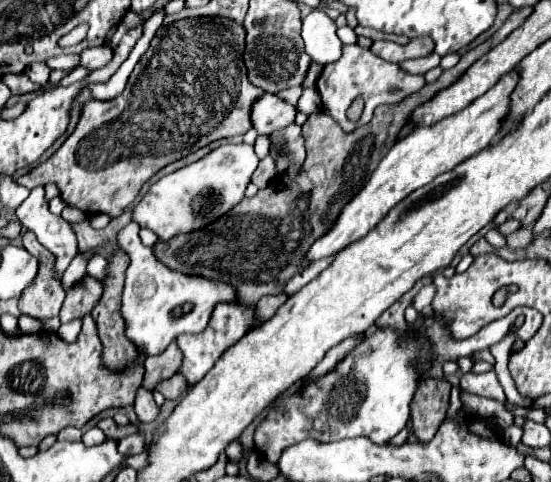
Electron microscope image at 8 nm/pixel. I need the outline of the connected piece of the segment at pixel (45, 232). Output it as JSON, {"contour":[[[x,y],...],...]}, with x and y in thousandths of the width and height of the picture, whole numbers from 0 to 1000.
{"contour":[[[80,388],[54,396],[51,413],[36,425],[36,434],[29,434],[29,450],[51,479],[69,492],[80,512],[102,529],[102,562],[105,575],[113,575],[123,541],[131,541],[131,533],[142,525],[142,508],[127,463],[91,442],[87,417],[80,409]]]}

